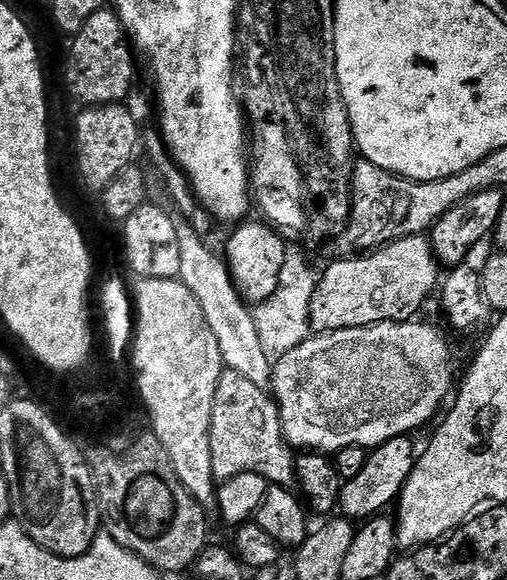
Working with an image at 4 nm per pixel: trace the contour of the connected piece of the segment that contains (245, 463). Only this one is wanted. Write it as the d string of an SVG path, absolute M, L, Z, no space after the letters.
M223 371L216 386L216 398L210 419L210 450L215 481L236 474L260 474L267 485L293 489L295 453L282 437L278 407L267 393L243 374Z

